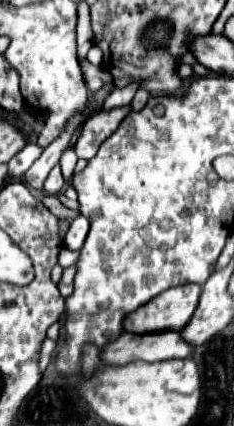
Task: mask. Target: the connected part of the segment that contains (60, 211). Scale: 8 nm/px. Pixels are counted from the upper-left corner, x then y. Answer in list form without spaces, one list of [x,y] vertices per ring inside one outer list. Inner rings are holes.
[[[44,195],[42,198],[42,203],[58,218],[66,218],[69,222],[72,222],[78,214],[77,210],[72,210],[65,207],[54,195]]]

